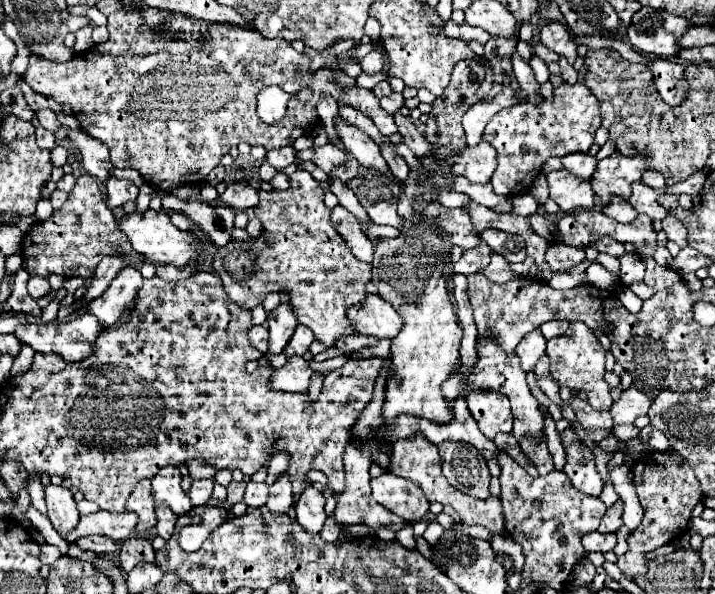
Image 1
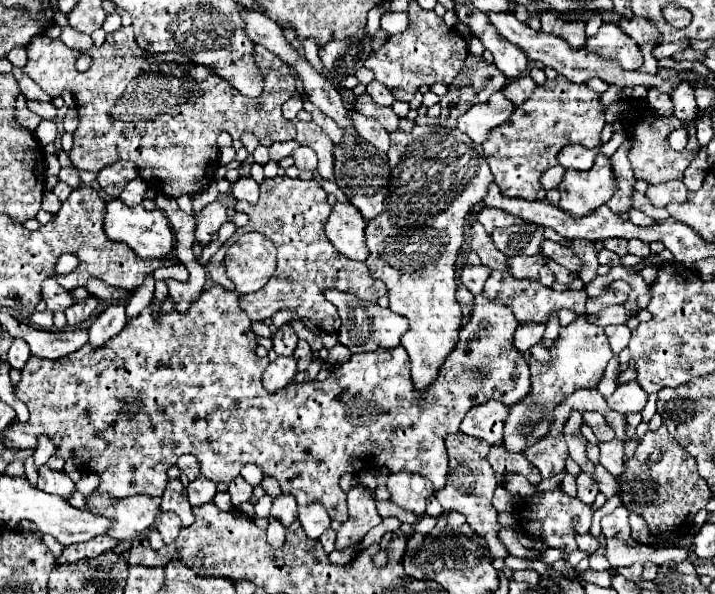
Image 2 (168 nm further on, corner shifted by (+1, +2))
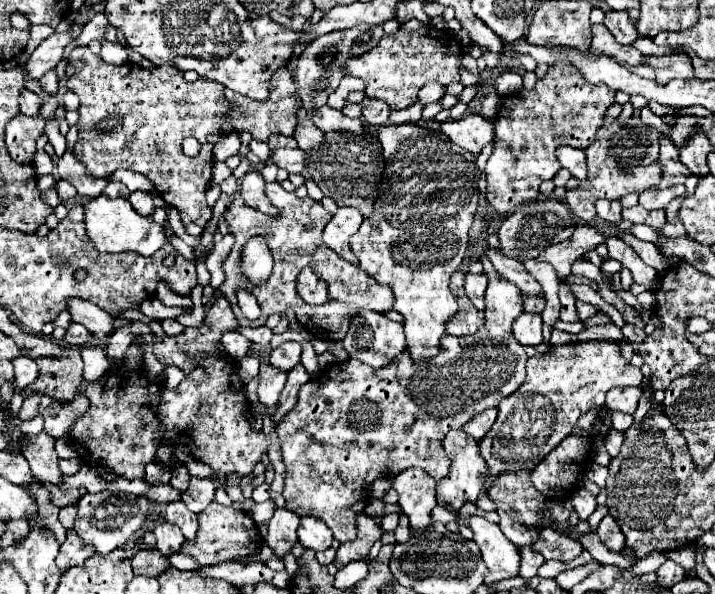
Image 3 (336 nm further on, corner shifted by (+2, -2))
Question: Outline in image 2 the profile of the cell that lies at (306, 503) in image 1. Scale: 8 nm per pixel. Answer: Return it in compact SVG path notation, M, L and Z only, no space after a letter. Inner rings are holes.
M311 503L305 507L299 507L299 521L309 539L319 539L323 531L329 527L331 519L325 507L321 507L321 503Z

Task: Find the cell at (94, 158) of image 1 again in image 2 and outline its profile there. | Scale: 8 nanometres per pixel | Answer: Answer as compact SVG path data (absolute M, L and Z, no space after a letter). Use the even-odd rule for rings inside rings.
M117 161L111 163L107 167L103 167L101 171L97 171L97 181L101 185L101 189L111 195L117 197L121 193L121 189L127 185L127 181L137 177L137 167L129 161Z

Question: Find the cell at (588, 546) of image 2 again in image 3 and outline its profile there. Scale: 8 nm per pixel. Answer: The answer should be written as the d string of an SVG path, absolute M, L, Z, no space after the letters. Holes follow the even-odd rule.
M542 531L540 539L534 543L534 549L542 553L546 559L556 559L556 561L572 561L574 557L580 555L582 545L568 535L560 531Z

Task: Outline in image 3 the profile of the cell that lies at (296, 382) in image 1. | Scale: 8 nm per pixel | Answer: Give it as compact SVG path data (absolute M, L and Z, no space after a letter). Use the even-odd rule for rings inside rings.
M270 363L260 365L260 383L258 383L258 399L266 407L274 407L278 403L280 391L284 389L286 375L284 371L272 367Z

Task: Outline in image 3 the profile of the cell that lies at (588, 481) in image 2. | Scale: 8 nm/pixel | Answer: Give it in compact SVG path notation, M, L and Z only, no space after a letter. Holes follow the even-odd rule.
M584 487L576 489L572 493L570 501L572 501L572 507L574 507L574 511L576 511L576 515L578 515L580 521L586 521L594 513L594 509L598 507L596 505L596 497L592 493L588 493Z

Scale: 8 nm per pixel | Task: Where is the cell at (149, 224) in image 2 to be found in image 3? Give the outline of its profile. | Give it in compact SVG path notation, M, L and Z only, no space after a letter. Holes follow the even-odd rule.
M100 195L84 203L84 221L86 221L86 233L100 253L134 251L138 255L150 257L166 243L164 227L158 225L152 217L138 215L128 203L128 199L122 199L122 197L108 199L106 195Z

